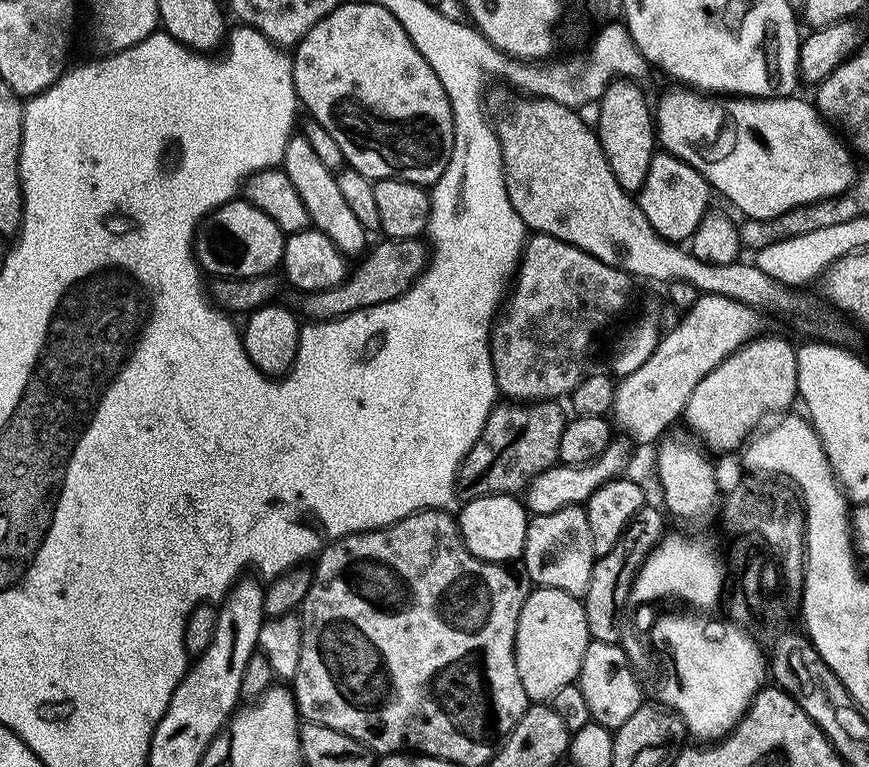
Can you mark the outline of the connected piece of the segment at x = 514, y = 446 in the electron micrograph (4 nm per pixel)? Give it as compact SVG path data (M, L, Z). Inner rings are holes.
M536 402L531 405L532 413L516 436L505 445L494 462L484 466L484 452L472 448L464 455L456 474L457 501L467 502L483 496L516 496L523 493L528 483L548 468L557 467L559 442L562 439L566 415L556 402Z

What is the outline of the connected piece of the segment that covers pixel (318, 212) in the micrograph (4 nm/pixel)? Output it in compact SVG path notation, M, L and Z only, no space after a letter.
M293 135L288 141L282 167L286 178L290 178L294 190L298 190L298 195L302 197L311 227L322 230L322 234L326 234L326 238L330 238L330 242L338 246L342 255L349 258L359 257L369 247L370 233L364 229L362 222L358 222L358 217L354 214L354 210L350 210L346 198L342 198L342 190L338 190L336 172L320 161L317 152L311 148L304 135Z

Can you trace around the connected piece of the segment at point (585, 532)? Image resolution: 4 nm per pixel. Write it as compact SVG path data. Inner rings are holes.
M583 507L563 508L554 514L542 514L529 519L522 565L533 580L533 585L566 590L566 594L583 598L590 586L593 563L590 522Z

